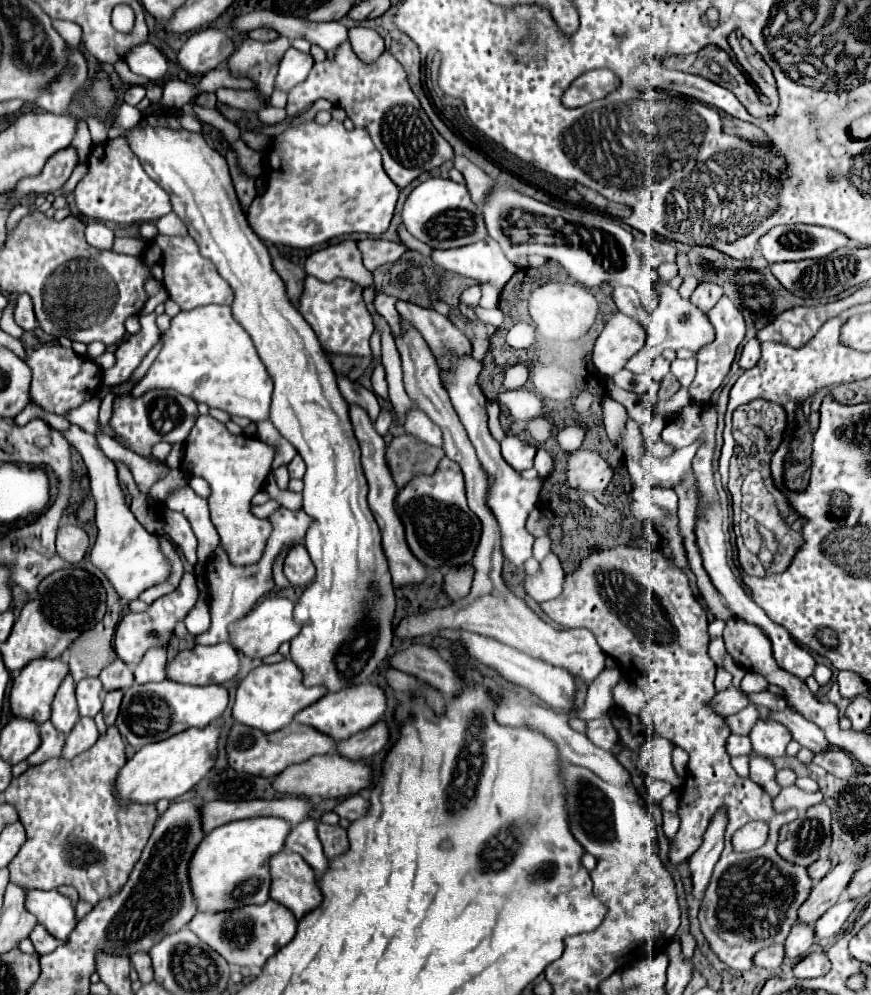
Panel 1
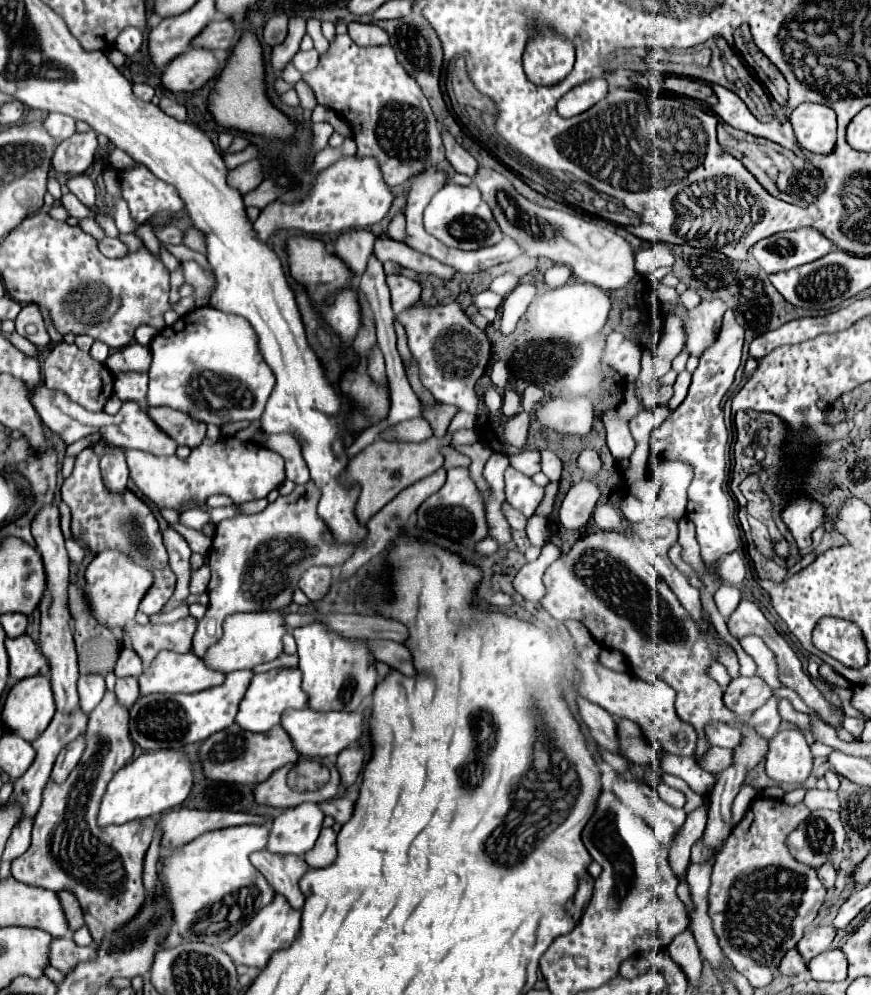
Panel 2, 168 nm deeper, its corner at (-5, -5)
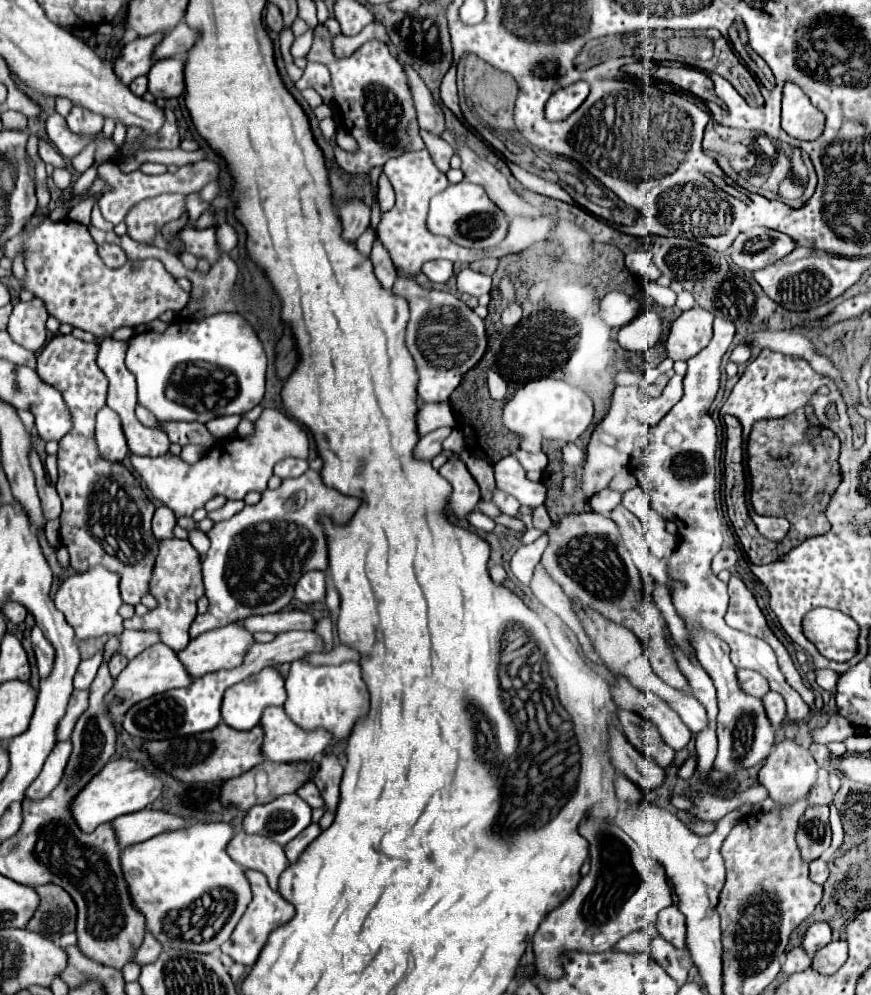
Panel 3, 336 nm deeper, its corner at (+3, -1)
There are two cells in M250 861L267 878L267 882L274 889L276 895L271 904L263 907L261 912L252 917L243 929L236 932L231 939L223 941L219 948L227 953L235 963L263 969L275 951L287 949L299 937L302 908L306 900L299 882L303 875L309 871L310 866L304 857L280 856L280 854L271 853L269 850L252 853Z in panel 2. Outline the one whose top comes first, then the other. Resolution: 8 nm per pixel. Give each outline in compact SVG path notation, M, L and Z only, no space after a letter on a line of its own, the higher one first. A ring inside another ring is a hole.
M263 850L252 853L250 861L267 878L276 894L283 896L292 909L302 910L306 898L299 882L310 869L304 857L280 856Z
M275 895L271 904L263 907L260 913L252 917L251 921L236 932L231 939L223 941L219 948L227 953L235 963L263 969L275 951L287 949L301 932L302 910L292 909L283 896Z

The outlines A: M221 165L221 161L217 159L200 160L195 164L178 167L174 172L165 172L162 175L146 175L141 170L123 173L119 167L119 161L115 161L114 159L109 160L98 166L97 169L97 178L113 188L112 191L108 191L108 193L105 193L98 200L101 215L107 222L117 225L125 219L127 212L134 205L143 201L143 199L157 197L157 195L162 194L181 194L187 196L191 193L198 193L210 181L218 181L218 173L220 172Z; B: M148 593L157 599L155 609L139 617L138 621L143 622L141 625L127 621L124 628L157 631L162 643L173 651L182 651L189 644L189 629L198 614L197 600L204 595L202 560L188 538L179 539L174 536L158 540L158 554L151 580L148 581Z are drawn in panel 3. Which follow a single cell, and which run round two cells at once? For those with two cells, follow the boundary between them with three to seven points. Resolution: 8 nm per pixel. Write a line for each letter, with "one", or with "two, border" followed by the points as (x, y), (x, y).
A: one
B: one

